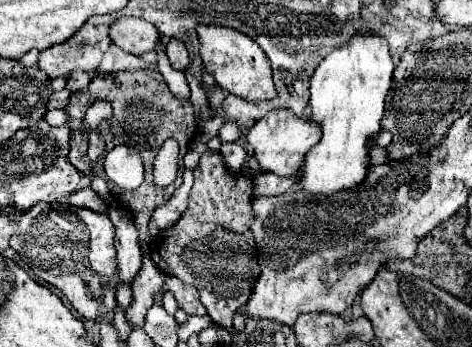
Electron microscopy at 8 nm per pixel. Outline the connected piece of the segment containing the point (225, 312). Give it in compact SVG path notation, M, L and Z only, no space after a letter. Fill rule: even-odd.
M206 150L194 168L194 186L190 190L190 200L186 212L180 216L176 224L172 224L166 230L160 230L158 236L150 242L150 256L154 264L176 278L180 278L184 284L196 286L202 294L200 300L208 310L208 316L214 324L224 326L226 330L232 326L232 316L238 308L244 308L254 282L260 274L258 266L258 254L254 246L254 236L250 232L250 220L252 220L252 182L248 182L242 174L232 174L224 168L220 152Z

